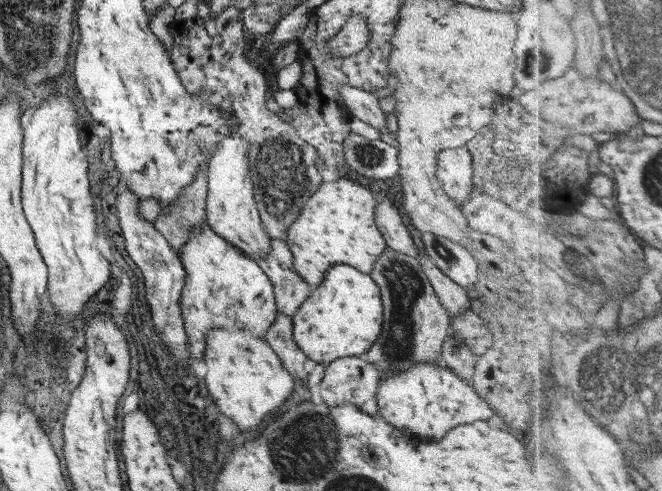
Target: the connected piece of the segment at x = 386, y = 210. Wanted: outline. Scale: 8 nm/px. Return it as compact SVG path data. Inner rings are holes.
M376 194L378 204L375 206L375 220L378 230L384 234L385 242L390 248L394 248L400 253L417 256L416 245L410 237L410 232L406 229L402 214L394 208L392 200L386 196Z

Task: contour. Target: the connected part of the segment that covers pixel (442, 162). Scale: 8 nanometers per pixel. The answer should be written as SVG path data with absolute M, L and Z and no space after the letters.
M466 146L441 150L435 162L435 176L443 191L459 206L473 191L472 155Z

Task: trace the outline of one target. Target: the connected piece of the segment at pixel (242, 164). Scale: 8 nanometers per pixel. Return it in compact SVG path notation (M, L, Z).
M238 129L217 144L207 164L207 224L214 232L238 247L254 260L264 258L270 250L271 238L262 225L260 213L254 200L254 184L249 169L248 139Z

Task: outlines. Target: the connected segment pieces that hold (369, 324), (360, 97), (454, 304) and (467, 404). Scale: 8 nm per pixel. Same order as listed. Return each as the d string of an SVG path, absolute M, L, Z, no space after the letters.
M348 264L326 269L326 280L304 300L291 316L293 339L314 362L329 364L344 357L360 357L373 345L382 330L382 297L371 276Z
M349 84L342 85L339 88L339 93L352 116L378 129L387 126L387 116L380 109L379 99L376 98L376 95Z
M427 255L419 257L419 261L439 301L449 314L454 316L466 312L470 308L468 290L448 278Z
M416 363L401 373L387 375L381 372L376 400L380 417L394 428L414 434L420 438L419 442L437 443L436 440L452 428L487 421L493 416L493 410L474 391L474 387L446 364Z

